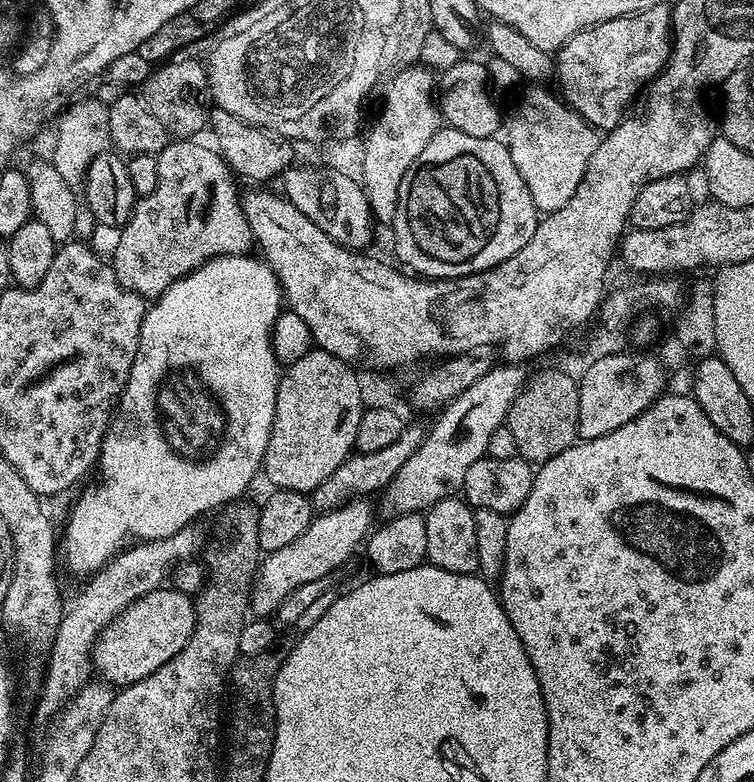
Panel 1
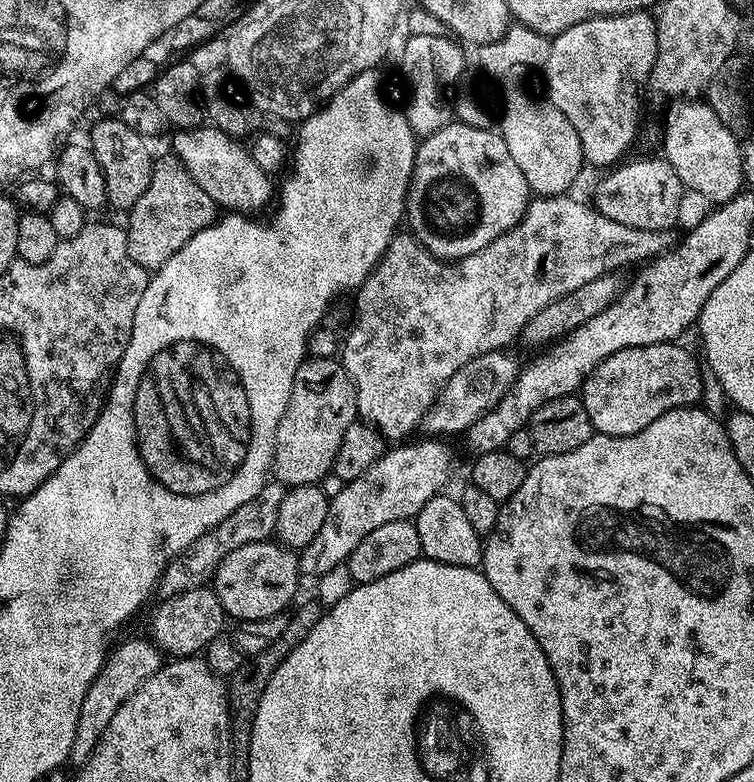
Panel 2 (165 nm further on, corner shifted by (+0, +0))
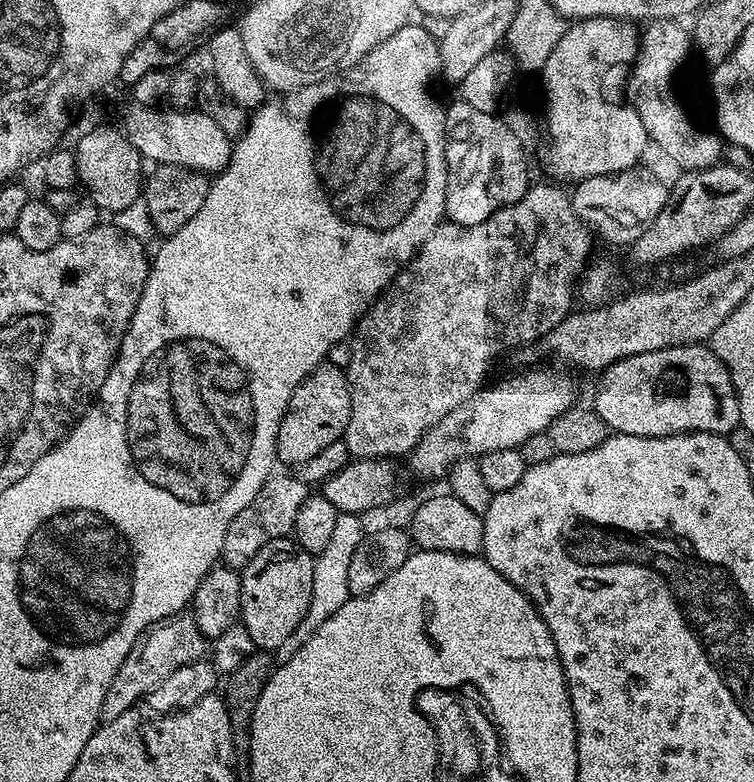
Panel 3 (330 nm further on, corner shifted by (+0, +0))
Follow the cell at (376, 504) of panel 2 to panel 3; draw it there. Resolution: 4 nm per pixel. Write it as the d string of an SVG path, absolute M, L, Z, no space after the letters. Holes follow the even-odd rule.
M532 368L521 376L508 376L490 384L466 398L462 406L450 410L442 422L416 443L407 457L414 475L424 480L436 480L439 476L441 479L447 477L448 468L459 460L479 458L490 454L490 450L519 448L530 434L547 432L556 416L577 403L571 378L552 368Z

